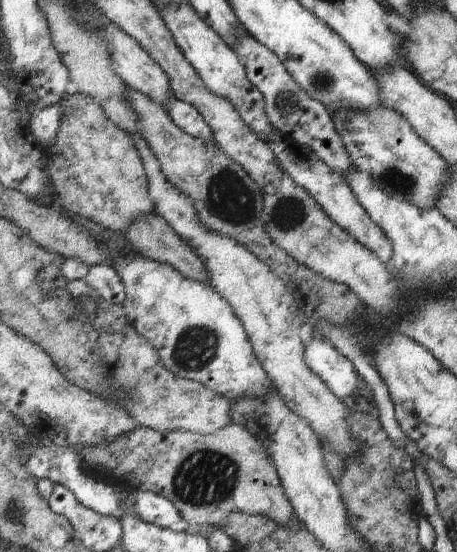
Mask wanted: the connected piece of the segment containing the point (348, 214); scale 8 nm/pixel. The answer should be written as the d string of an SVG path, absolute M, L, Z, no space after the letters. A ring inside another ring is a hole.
M273 128L269 134L266 144L274 153L280 163L281 169L298 186L306 189L310 196L322 207L322 210L339 227L346 229L363 247L369 248L385 264L390 266L393 257L392 241L386 236L385 232L368 216L365 208L356 200L352 189L344 182L343 176L331 169L320 157L312 152L311 148L294 140L290 135L283 135L280 131Z

